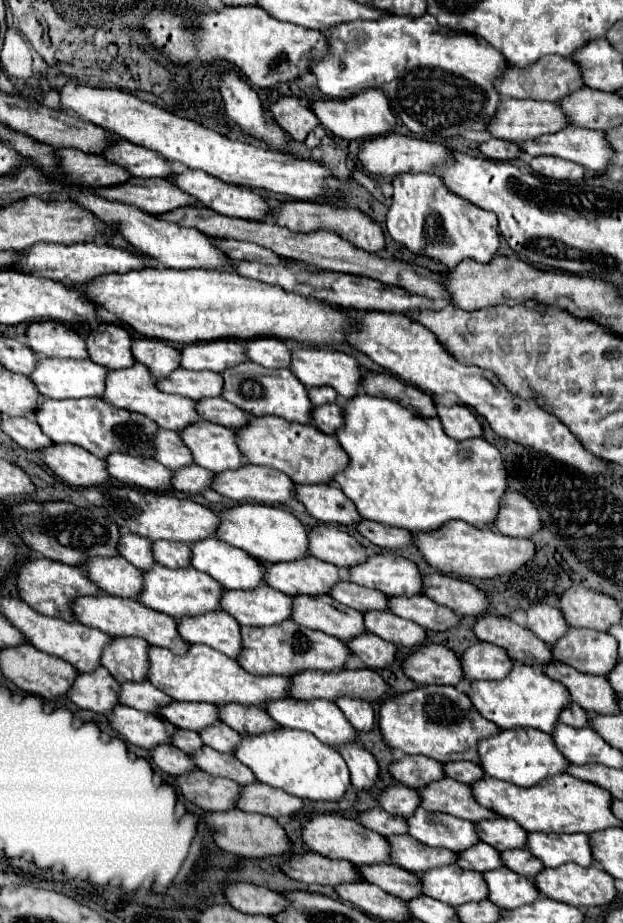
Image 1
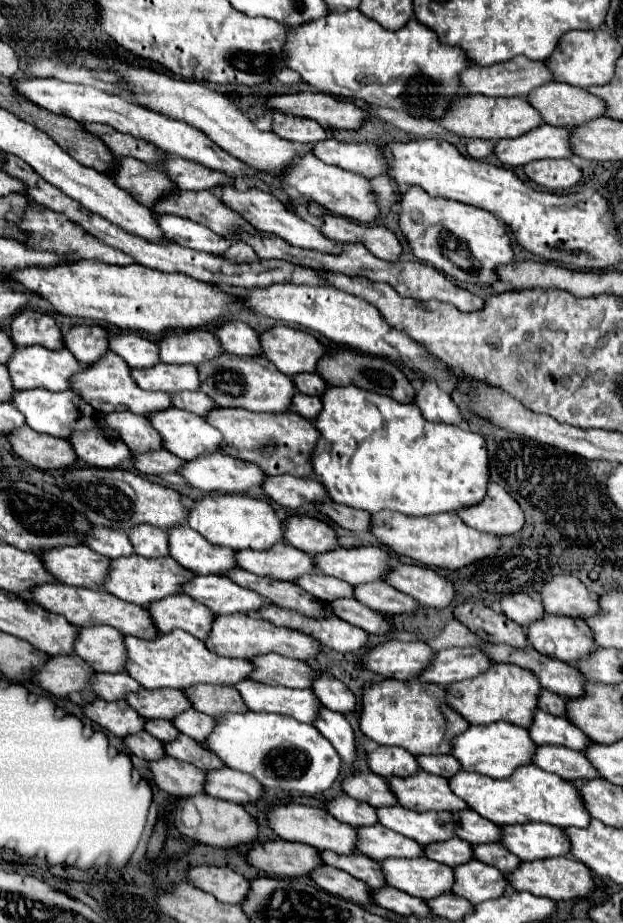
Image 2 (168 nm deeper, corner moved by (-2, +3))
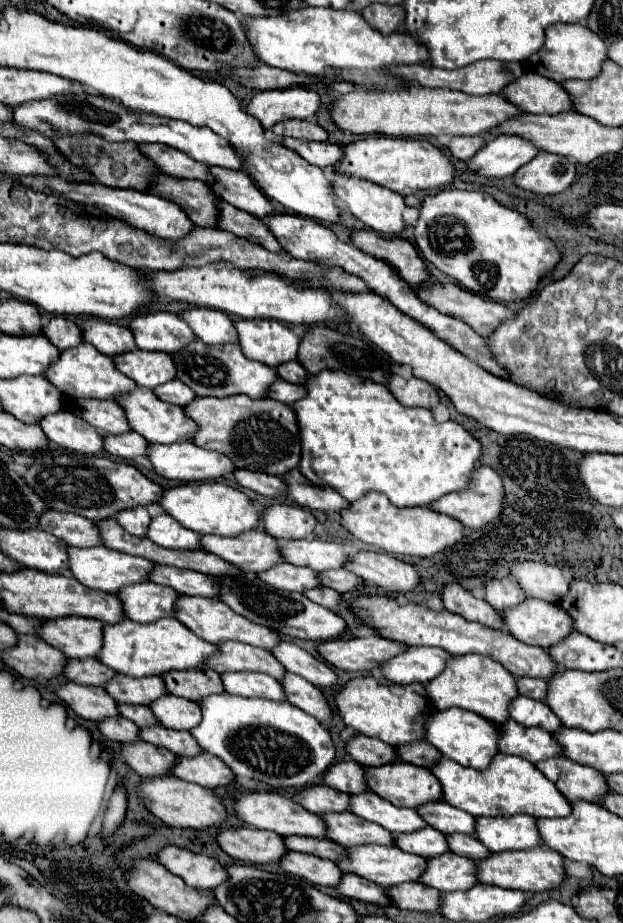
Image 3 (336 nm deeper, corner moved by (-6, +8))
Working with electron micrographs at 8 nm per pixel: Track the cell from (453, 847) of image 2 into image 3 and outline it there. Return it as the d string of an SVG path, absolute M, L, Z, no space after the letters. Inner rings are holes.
M423 828L421 832L413 832L409 836L395 836L395 846L405 852L419 854L423 858L433 858L451 852L447 836L435 828Z

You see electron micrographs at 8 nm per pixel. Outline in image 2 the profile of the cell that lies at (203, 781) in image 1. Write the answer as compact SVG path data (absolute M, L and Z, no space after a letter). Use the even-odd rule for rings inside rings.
M163 757L159 761L151 761L149 771L153 775L151 777L153 783L169 795L187 797L187 795L195 795L195 793L203 791L205 771L201 771L195 765L189 765L185 761L177 761L173 757Z

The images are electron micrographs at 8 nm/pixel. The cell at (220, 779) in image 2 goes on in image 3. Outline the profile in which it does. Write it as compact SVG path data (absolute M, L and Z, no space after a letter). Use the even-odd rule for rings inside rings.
M207 752L195 758L179 758L177 766L173 768L173 776L205 788L219 788L235 782L235 774L231 772L231 768L225 762L217 760L217 756Z

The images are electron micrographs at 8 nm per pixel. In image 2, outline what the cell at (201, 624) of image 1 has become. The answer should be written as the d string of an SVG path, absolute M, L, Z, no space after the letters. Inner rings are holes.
M183 593L177 597L167 597L165 601L157 601L157 605L147 605L145 609L159 633L183 629L197 639L205 639L213 623L213 613Z

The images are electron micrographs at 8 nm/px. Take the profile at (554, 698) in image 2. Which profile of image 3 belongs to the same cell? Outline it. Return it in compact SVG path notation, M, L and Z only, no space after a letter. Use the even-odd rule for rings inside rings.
M519 678L519 692L533 700L545 700L547 698L547 682L541 678Z

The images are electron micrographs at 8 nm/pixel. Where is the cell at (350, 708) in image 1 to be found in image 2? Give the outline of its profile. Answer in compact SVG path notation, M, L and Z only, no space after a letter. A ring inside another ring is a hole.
M317 673L317 681L311 685L313 693L317 693L317 699L331 711L337 713L349 713L355 709L355 695L329 673Z

